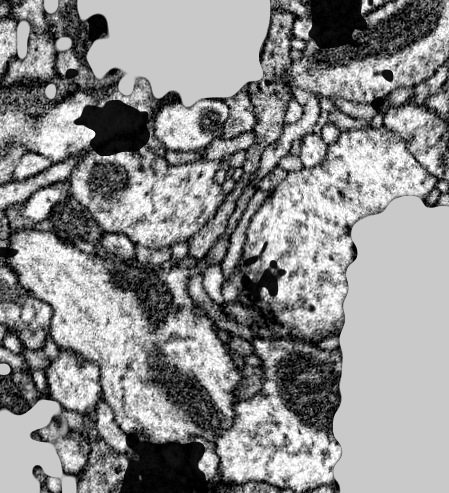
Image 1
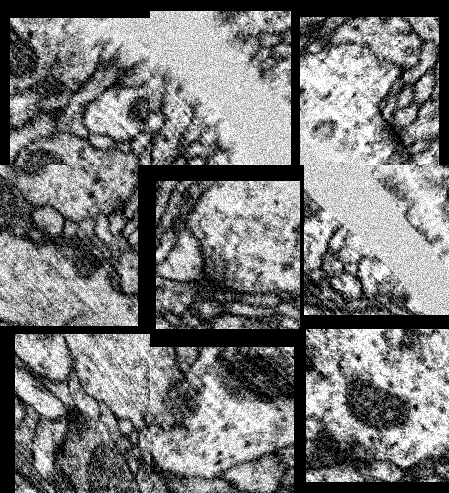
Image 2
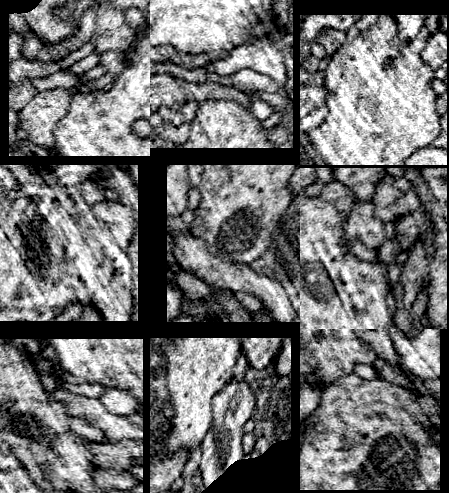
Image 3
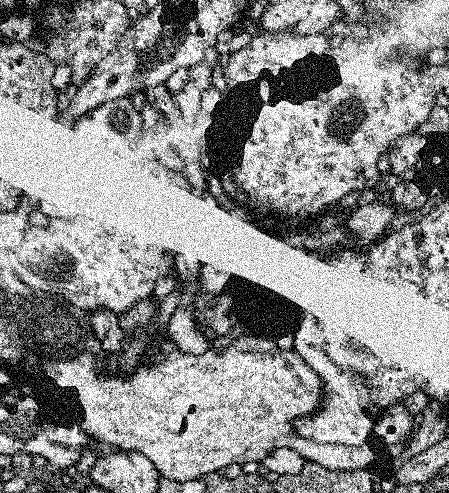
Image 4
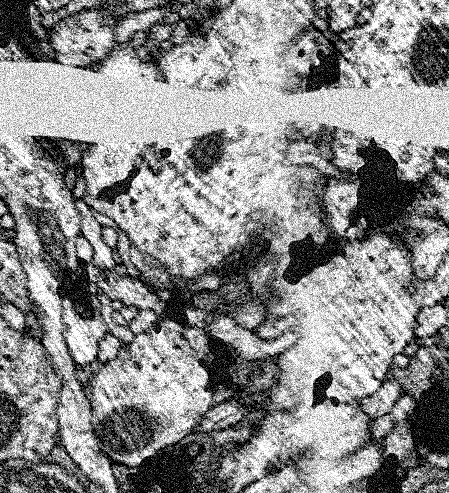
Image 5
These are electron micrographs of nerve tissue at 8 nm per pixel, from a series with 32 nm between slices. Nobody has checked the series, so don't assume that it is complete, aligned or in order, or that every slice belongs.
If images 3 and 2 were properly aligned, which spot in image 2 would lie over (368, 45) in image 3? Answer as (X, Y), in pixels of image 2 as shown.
(163, 392)

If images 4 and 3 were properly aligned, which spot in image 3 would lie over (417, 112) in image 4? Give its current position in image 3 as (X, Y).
(325, 212)

